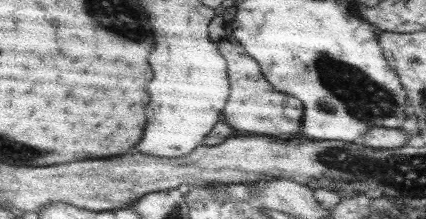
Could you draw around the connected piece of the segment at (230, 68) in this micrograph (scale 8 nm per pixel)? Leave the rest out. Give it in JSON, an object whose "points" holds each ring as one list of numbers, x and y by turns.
{"points":[[228,33,219,40,219,55,227,63,227,79,229,79,229,99,225,101,225,107,221,111,223,121,227,123,215,123,213,129,201,141,200,145,213,146,227,139,233,129,235,131,245,131,245,133,255,133,255,135,293,135,299,127,299,117,301,117,301,103,295,99,281,95,275,91,259,73,257,63,243,53,239,43,235,43]]}

